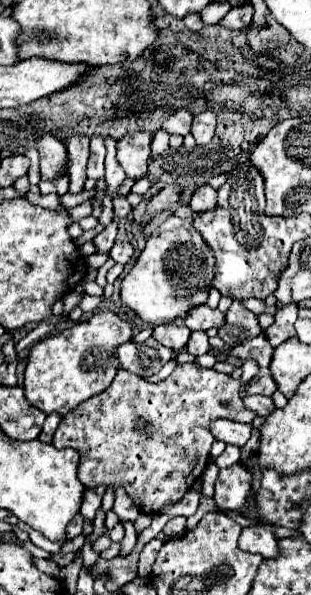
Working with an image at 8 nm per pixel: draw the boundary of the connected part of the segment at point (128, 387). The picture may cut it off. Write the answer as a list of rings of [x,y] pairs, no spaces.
[[[197,363],[177,365],[175,371],[159,383],[149,383],[125,369],[119,369],[113,383],[107,391],[103,391],[103,395],[81,403],[79,407],[75,407],[75,411],[67,413],[61,419],[53,437],[53,445],[57,449],[73,447],[83,455],[79,467],[79,481],[85,487],[123,487],[141,513],[157,515],[165,505],[181,501],[183,495],[197,483],[197,479],[201,479],[209,463],[211,445],[215,441],[209,429],[215,419],[225,417],[251,423],[257,417],[255,411],[245,407],[239,387],[241,379],[219,373],[215,369],[199,367]]]

